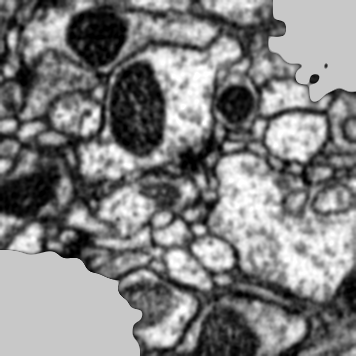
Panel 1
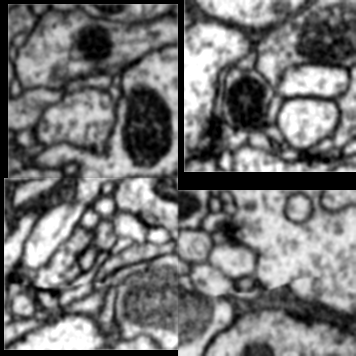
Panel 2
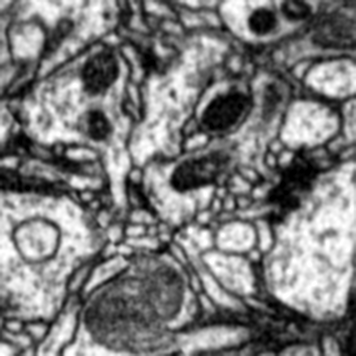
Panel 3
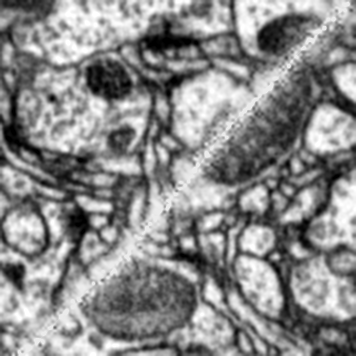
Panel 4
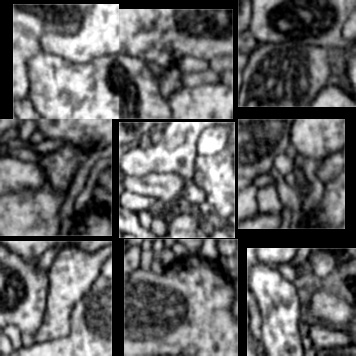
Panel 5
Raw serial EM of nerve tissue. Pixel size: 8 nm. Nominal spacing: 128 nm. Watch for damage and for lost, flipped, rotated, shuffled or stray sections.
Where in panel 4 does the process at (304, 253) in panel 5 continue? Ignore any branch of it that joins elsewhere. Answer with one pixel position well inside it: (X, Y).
(311, 199)

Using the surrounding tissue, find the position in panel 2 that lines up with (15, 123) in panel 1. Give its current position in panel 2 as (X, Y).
(21, 134)

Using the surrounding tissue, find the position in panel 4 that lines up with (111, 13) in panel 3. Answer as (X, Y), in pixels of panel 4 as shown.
(115, 27)

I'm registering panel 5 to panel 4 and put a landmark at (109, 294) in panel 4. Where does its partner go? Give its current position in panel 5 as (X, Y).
(100, 304)

